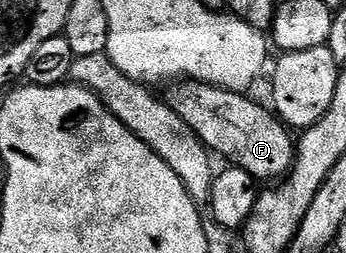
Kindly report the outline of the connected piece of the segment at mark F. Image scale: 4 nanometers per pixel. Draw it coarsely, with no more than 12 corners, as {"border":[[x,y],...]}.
{"border":[[178,81],[165,102],[255,181],[289,175],[296,139],[249,94]]}

